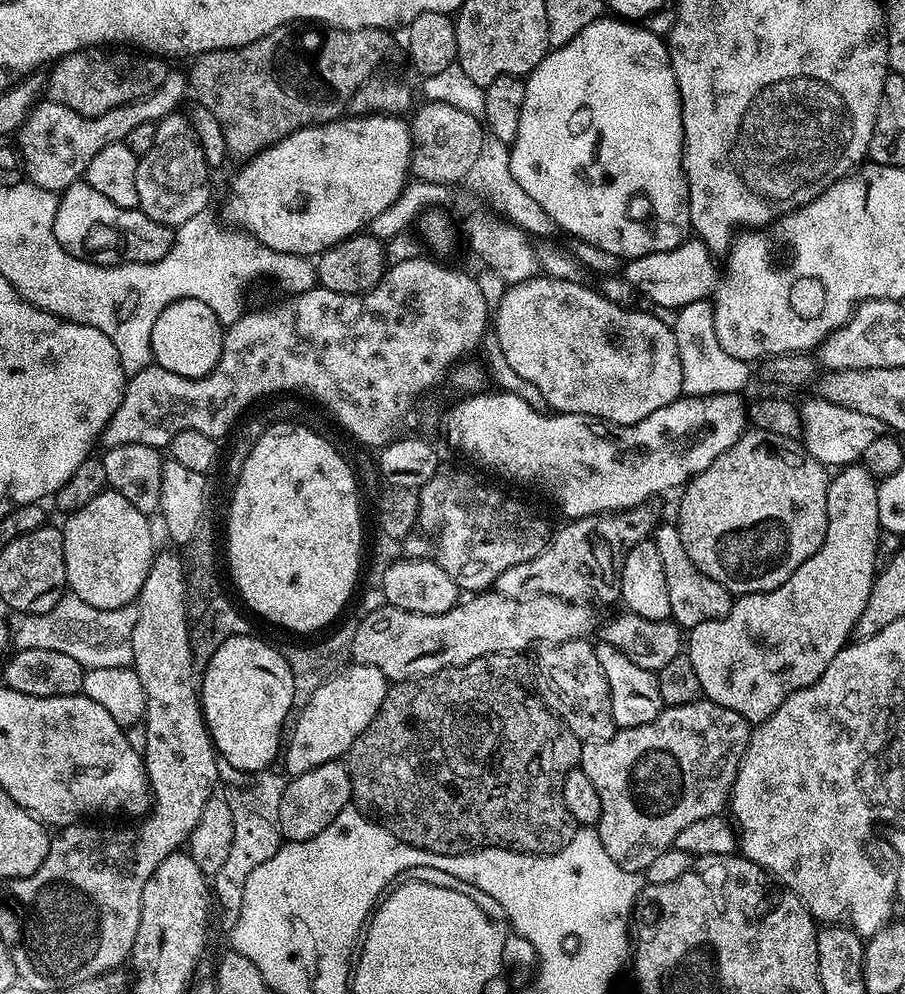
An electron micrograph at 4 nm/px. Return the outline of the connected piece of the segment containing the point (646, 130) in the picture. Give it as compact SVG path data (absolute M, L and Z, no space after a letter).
M616 18L616 21L614 21L614 22L613 22L613 24L604 24L604 23L605 23L605 21L604 21L604 20L603 20L603 19L599 19L599 20L595 20L595 21L594 21L594 22L590 22L590 26L586 26L586 27L585 27L585 28L583 28L583 30L581 30L581 32L580 32L580 33L579 33L579 34L578 34L578 35L576 35L576 37L575 37L575 38L574 38L574 39L573 39L573 40L571 40L571 41L570 41L570 43L568 43L568 44L564 44L564 45L562 45L562 46L561 46L561 48L552 48L552 49L551 49L551 51L549 51L549 53L548 53L548 55L547 55L547 56L545 56L545 57L544 57L544 60L543 60L543 62L541 62L541 64L540 64L540 65L538 65L538 67L537 67L537 68L536 68L536 69L535 69L535 70L533 70L533 72L530 72L530 73L528 73L528 75L527 75L527 77L526 77L526 83L525 83L525 85L524 85L524 89L525 89L525 90L526 90L526 98L525 98L525 99L524 99L524 101L523 101L523 102L522 102L522 110L521 110L521 111L520 111L520 117L519 117L519 118L518 118L518 134L517 134L517 135L516 135L516 137L515 137L515 138L513 138L513 139L512 139L512 143L511 143L511 145L510 145L510 170L511 170L511 171L512 171L512 177L513 177L513 178L514 178L514 182L518 182L518 186L522 186L522 190L526 190L526 194L530 194L530 198L534 198L534 202L538 202L538 206L542 206L542 210L546 210L546 214L550 214L550 218L554 218L554 222L555 222L555 223L556 223L556 227L557 227L557 229L559 229L559 231L560 231L560 232L561 232L561 233L563 233L563 232L569 232L569 234L570 234L570 235L569 235L569 237L572 237L572 238L575 238L575 239L578 239L578 240L581 240L581 241L582 241L582 242L588 242L588 243L590 243L590 244L591 244L591 245L593 245L593 246L598 246L598 248L599 248L599 249L601 249L601 250L606 250L606 251L610 251L610 252L611 252L611 254L616 254L616 255L618 255L618 256L621 256L621 257L623 257L623 258L633 258L633 257L637 257L637 256L644 256L644 255L650 255L650 254L658 254L658 253L659 253L659 252L664 252L664 251L672 251L672 250L674 250L674 249L675 249L675 248L676 248L676 247L677 247L677 246L678 246L678 245L680 245L680 244L681 244L681 243L683 243L683 242L684 242L684 241L686 241L686 240L688 240L688 239L689 239L689 236L690 236L690 233L691 233L691 232L692 232L692 219L691 219L691 218L690 218L690 198L689 198L689 197L688 197L688 183L687 183L687 182L686 182L686 178L685 178L685 177L684 177L684 135L683 135L683 134L682 134L682 122L681 122L681 121L680 121L680 120L679 120L679 119L680 119L680 117L681 117L681 116L682 116L682 110L681 110L681 109L680 109L680 91L679 91L679 90L678 90L678 86L677 86L677 85L676 85L676 79L675 79L675 78L674 78L674 70L673 70L673 69L672 69L672 63L671 63L671 62L670 62L670 54L669 54L669 53L668 53L668 46L667 46L667 43L665 43L665 41L664 41L664 40L663 40L663 39L661 39L661 37L660 37L660 40L659 40L659 38L658 38L658 37L656 37L656 36L655 36L655 34L654 34L654 33L652 33L652 32L651 32L651 30L650 30L650 29L648 29L648 28L639 28L639 26L638 26L638 25L636 25L636 24L632 24L632 23L636 23L636 22L629 22L629 21L628 21L628 20L627 20L627 19L624 19L624 18Z

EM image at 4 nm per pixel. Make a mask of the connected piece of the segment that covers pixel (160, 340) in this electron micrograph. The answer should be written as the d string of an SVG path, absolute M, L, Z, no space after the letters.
M178 299L164 307L151 330L153 361L160 368L180 377L204 377L220 360L224 345L224 325L218 319L215 307L198 299Z

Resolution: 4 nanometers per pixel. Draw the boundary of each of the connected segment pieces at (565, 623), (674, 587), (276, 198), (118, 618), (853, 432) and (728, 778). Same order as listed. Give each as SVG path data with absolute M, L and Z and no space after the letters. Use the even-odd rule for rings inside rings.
M485 590L461 599L453 608L446 610L446 614L418 614L401 608L383 607L366 613L358 620L354 630L351 659L358 664L378 666L378 670L382 670L382 674L390 682L413 680L419 676L434 674L443 668L462 666L486 654L523 653L528 650L524 648L531 644L547 646L567 640L579 640L587 637L592 628L592 612L588 609L591 607L587 603L563 600L557 596L532 596L529 600L515 600L501 596L495 590Z
M661 523L654 533L658 546L658 554L662 554L662 567L666 573L666 587L670 594L671 619L679 624L681 629L691 630L702 622L710 622L718 618L726 618L732 609L733 593L727 592L714 578L706 578L694 562L690 562L690 554L680 545L680 530L675 523Z
M348 114L343 118L338 120L331 120L330 122L326 122L325 124L311 124L309 128L299 128L298 130L294 130L290 135L286 138L282 138L276 144L270 145L268 148L262 149L258 155L253 156L251 160L241 163L239 165L240 173L237 174L236 177L232 180L232 193L228 196L228 202L224 208L224 212L226 215L230 216L231 220L229 220L233 225L239 226L243 231L249 232L251 236L256 239L262 246L270 246L270 250L274 250L275 252L281 252L282 254L294 254L295 256L307 256L309 258L315 257L317 254L324 252L327 248L333 248L339 240L347 240L349 236L357 235L365 226L368 226L371 220L378 214L382 213L382 210L386 210L387 207L390 207L393 202L398 198L400 191L403 190L406 181L410 176L410 161L412 158L412 134L407 123L404 124L403 119L399 115L391 115L391 114L367 114L367 115L353 115Z
M66 594L54 606L54 610L46 610L46 614L24 616L20 629L14 632L14 644L17 649L58 650L58 654L66 654L74 658L86 670L100 667L126 668L134 658L134 625L138 623L138 606L135 602L115 608L114 610L98 610L90 606L90 602L82 602L82 598Z
M813 398L804 405L799 405L798 411L799 431L804 432L802 447L805 453L832 470L863 461L866 446L870 446L870 442L886 432L884 424L878 422L878 418L870 418L870 414L858 414L858 410L846 410L846 406L838 406L828 400Z
M701 698L682 706L665 707L654 722L619 729L614 738L606 742L584 744L578 766L586 778L594 782L598 799L602 801L598 835L602 846L606 846L606 854L626 871L643 873L658 854L675 845L678 834L682 834L686 826L698 822L698 818L723 813L732 794L738 766L748 749L752 729L753 725L742 718L742 714Z

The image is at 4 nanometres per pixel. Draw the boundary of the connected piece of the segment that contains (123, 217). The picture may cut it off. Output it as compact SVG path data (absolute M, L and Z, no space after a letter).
M84 182L79 185L80 200L84 203L84 252L94 264L149 264L158 262L172 248L174 232L171 228L154 222L139 208L114 206L110 198L98 194L94 186Z

